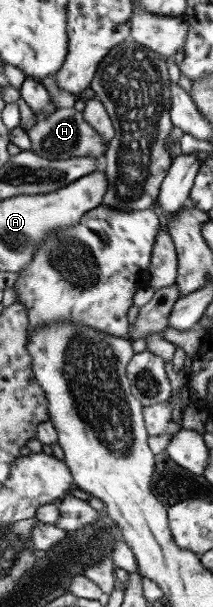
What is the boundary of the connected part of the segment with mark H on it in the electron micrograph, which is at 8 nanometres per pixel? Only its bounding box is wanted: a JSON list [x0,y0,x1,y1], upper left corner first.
[28,108,106,161]

